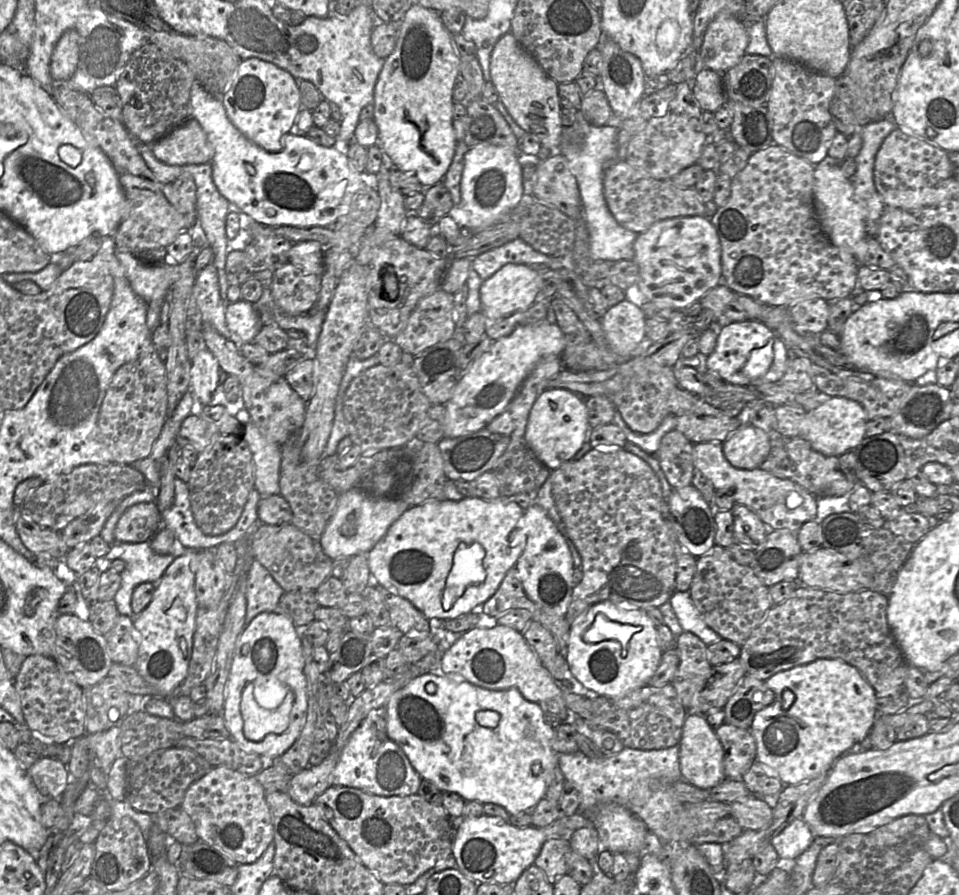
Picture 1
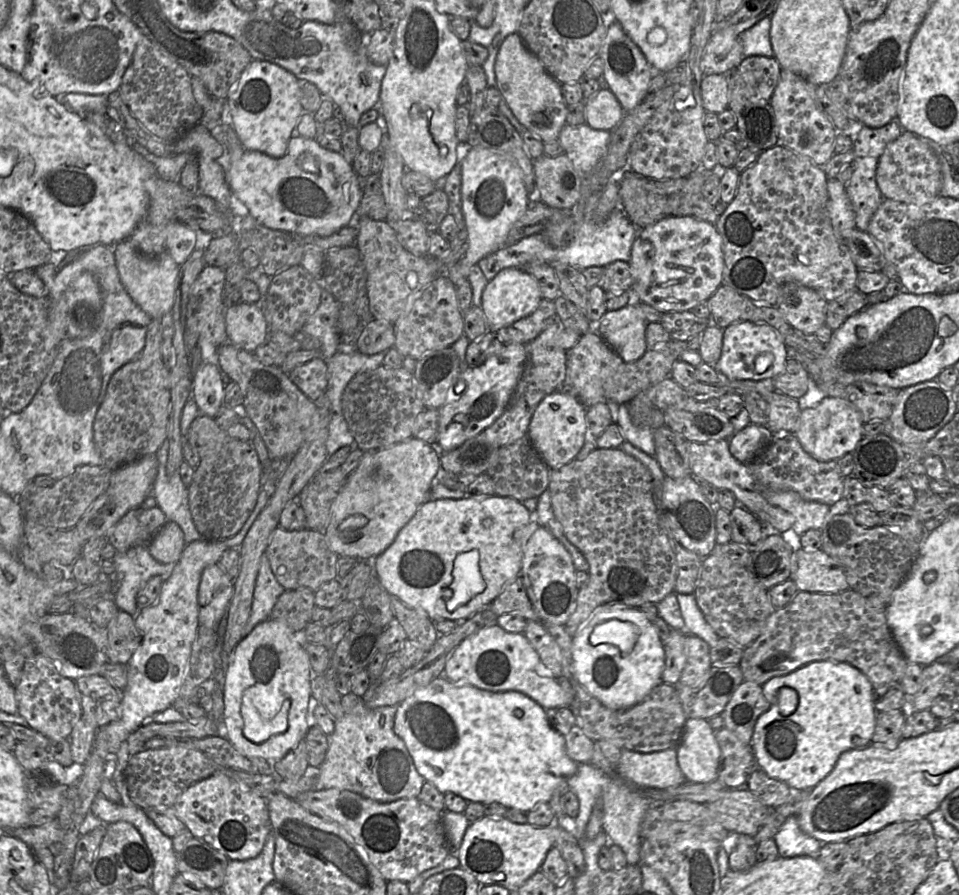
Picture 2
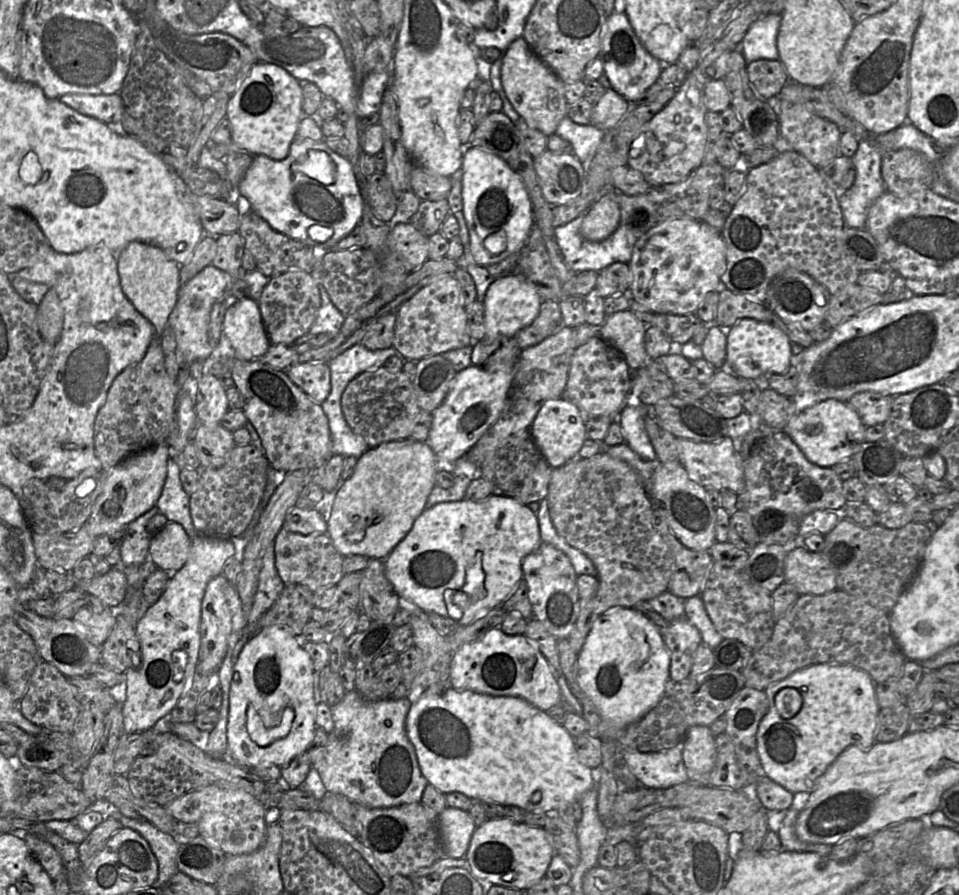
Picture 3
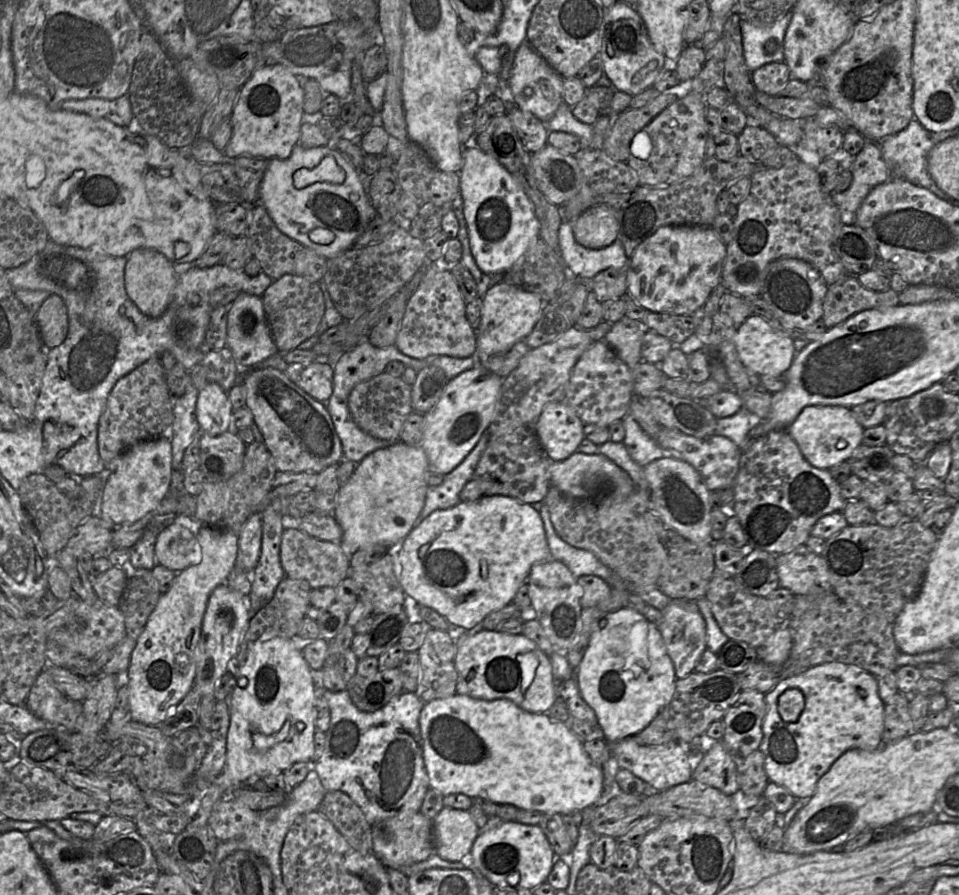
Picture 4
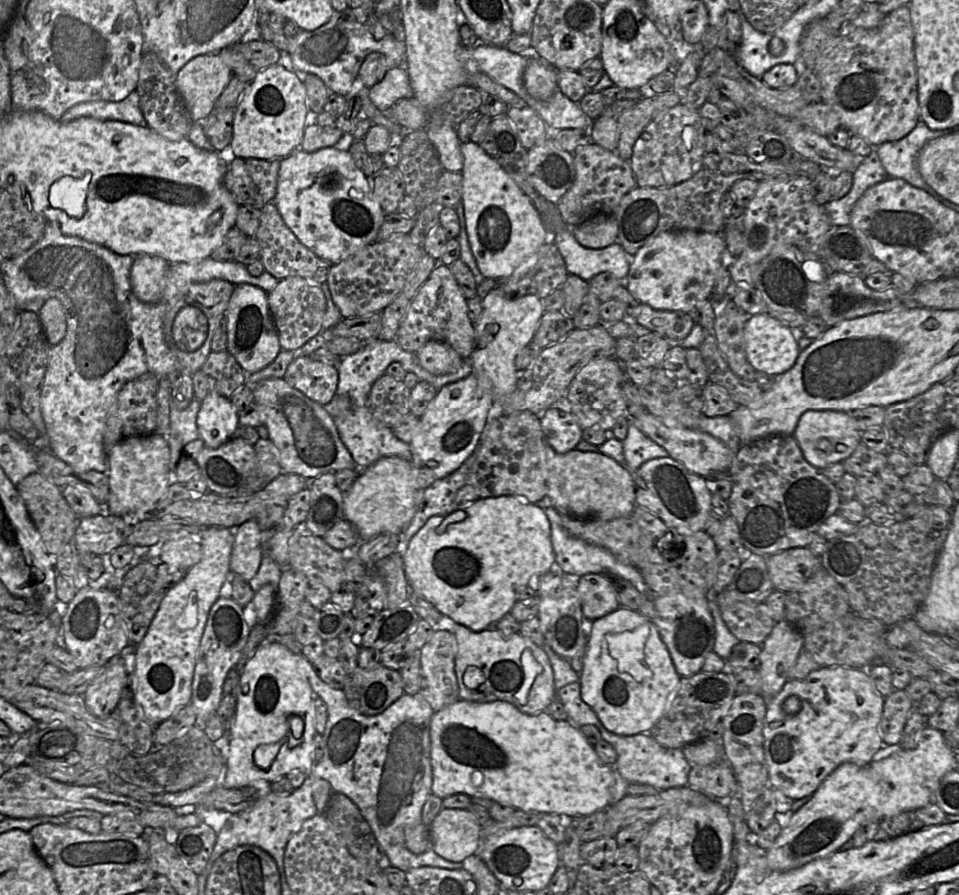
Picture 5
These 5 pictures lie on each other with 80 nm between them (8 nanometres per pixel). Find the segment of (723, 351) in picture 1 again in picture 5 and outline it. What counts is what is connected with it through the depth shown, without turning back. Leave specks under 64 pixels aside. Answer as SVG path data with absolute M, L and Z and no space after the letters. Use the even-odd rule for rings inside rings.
M768 314L749 316L744 326L746 356L756 371L769 375L780 376L790 370L799 354L797 332L782 325L777 319Z

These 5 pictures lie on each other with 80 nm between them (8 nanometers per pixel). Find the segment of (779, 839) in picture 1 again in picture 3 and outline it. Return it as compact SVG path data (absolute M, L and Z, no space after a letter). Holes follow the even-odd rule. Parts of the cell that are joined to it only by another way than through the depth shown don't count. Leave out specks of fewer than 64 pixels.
M789 808L781 822L777 834L783 851L812 852L829 856L832 846L823 843L808 843L801 841L796 835L796 819L799 811Z

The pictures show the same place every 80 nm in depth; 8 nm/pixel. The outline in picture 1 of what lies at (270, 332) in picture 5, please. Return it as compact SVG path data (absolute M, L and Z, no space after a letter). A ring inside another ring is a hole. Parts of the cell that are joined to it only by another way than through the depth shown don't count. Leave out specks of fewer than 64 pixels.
M242 299L225 304L225 320L237 346L252 342L263 326L257 306Z

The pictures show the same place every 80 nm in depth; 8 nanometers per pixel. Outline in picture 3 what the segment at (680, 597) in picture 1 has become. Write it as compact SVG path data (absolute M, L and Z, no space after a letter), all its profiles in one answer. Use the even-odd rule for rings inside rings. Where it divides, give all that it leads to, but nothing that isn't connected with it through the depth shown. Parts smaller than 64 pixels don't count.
M701 596L684 599L684 610L687 620L700 631L703 642L715 649L723 641L723 637L711 621Z

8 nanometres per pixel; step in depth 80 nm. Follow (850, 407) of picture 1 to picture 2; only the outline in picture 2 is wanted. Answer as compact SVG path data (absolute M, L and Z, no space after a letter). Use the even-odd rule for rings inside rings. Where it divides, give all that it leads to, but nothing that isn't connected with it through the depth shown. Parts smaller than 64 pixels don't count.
M827 396L816 407L802 410L794 435L810 456L827 462L854 451L863 438L863 425L860 412L850 402Z

